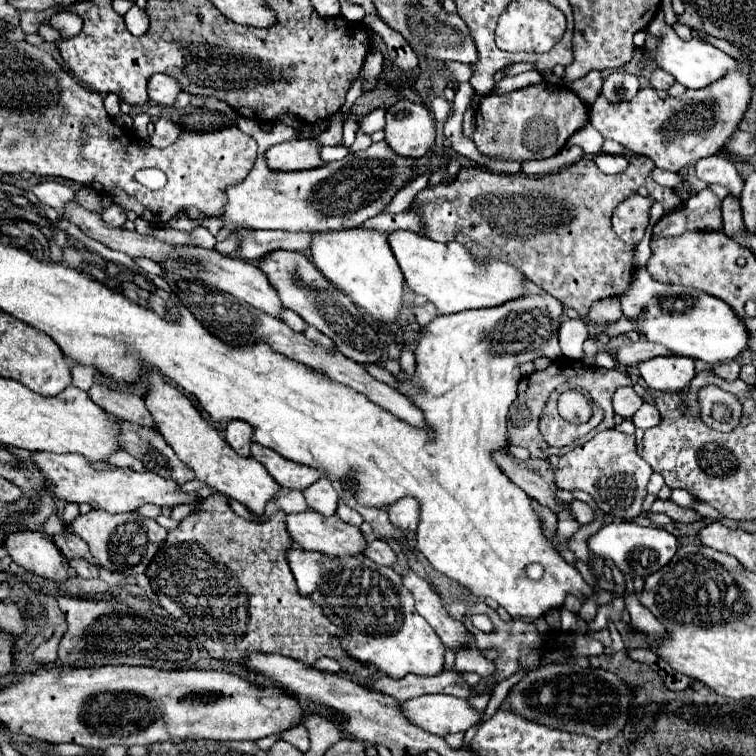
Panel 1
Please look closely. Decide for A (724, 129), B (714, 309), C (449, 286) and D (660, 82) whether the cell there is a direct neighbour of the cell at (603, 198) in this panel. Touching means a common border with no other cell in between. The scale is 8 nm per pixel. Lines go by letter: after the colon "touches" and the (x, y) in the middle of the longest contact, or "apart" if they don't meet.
A: touches (646, 157)
B: touches (628, 284)
C: touches (471, 255)
D: apart

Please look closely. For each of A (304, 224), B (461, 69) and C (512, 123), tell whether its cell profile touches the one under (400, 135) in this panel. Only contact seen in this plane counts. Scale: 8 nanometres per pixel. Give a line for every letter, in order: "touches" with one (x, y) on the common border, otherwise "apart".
A: touches (397, 153)
B: apart
C: apart

